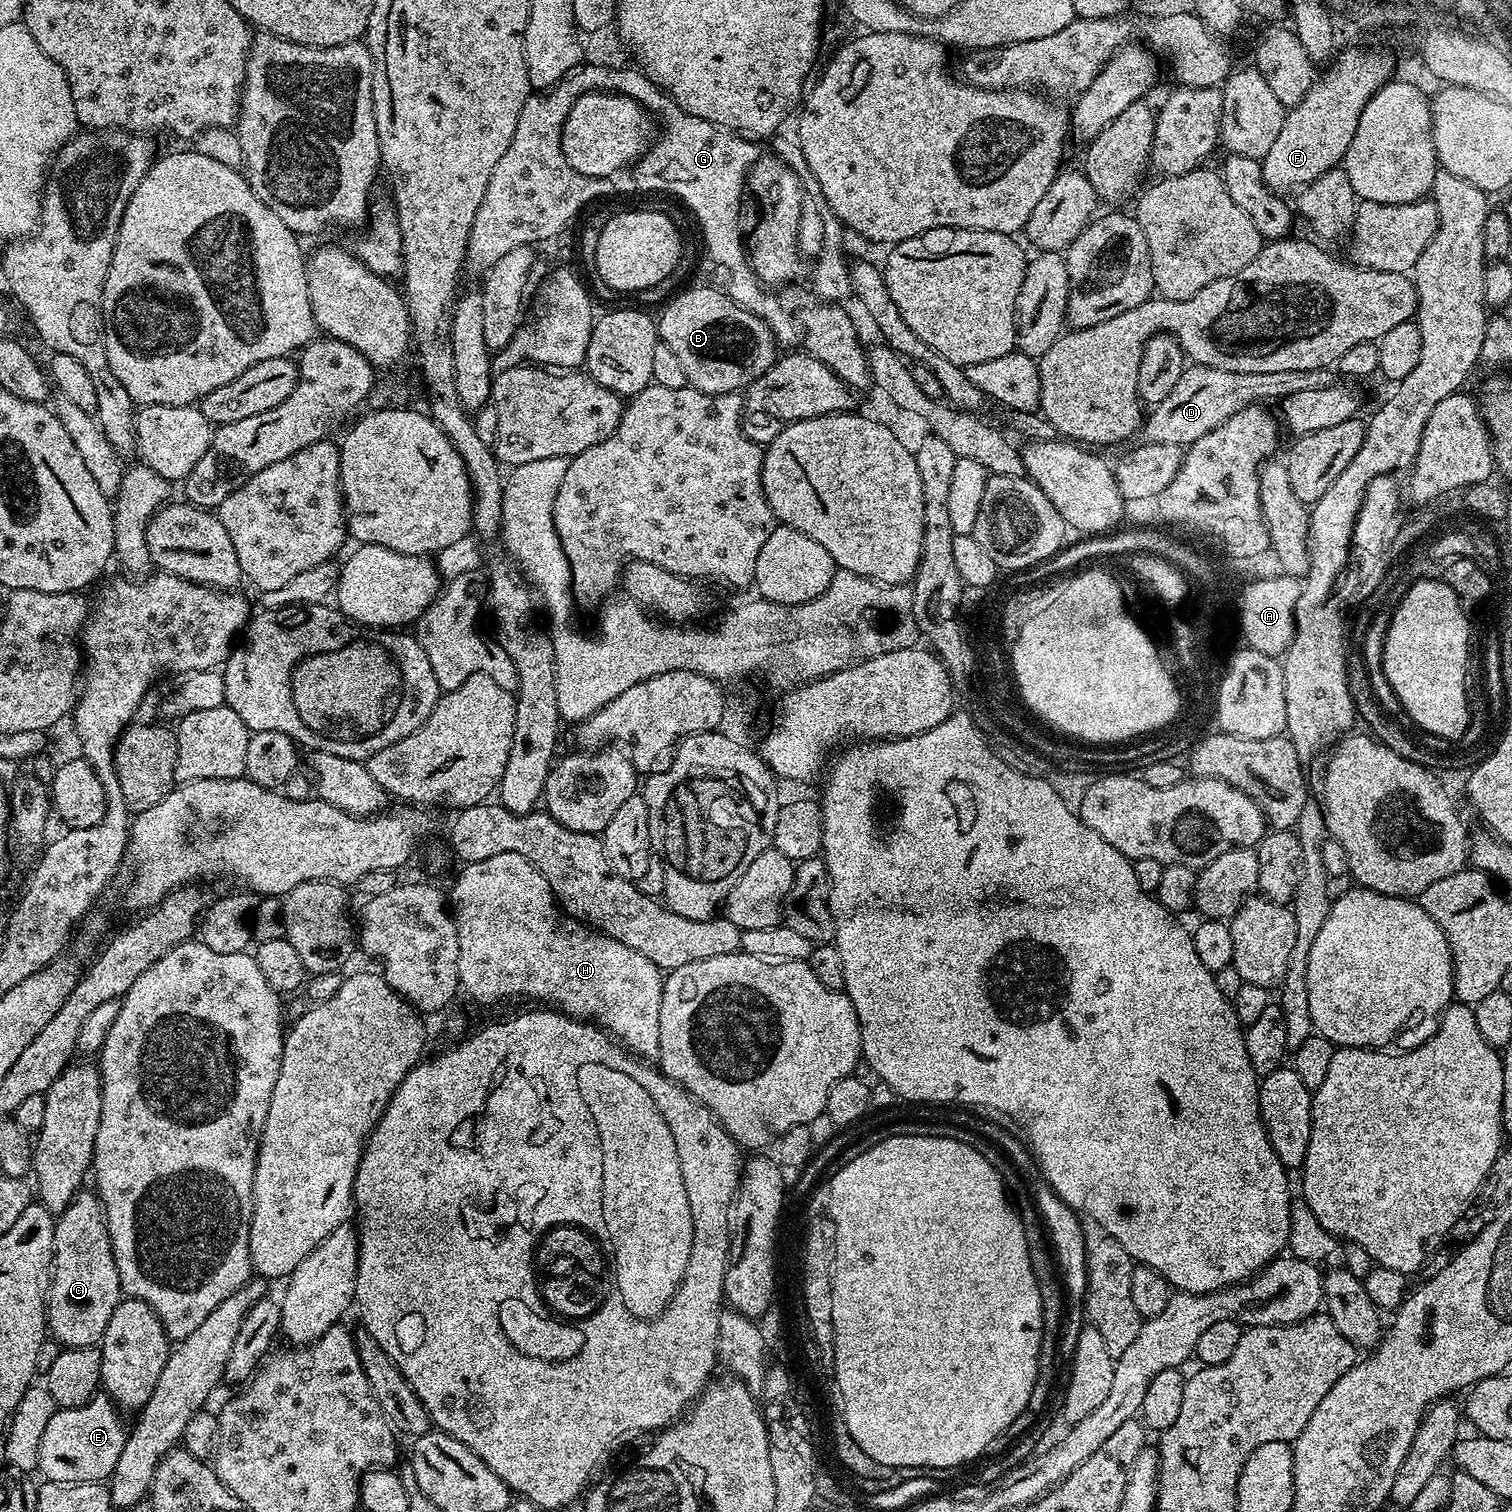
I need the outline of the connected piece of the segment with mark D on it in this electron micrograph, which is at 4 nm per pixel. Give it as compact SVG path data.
M1190 364L1185 367L1182 378L1174 386L1173 393L1155 405L1144 426L1143 439L1147 443L1167 442L1171 445L1193 444L1203 434L1225 424L1238 410L1254 403L1276 401L1298 394L1299 391L1326 390L1340 382L1335 369L1288 370L1273 374L1239 374L1238 371L1206 367L1205 364Z

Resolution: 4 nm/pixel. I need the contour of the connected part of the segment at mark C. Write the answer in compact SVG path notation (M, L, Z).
M81 1190L77 1192L71 1206L59 1213L55 1221L50 1279L46 1284L46 1328L51 1339L64 1348L91 1348L99 1345L106 1330L106 1322L110 1322L110 1314L114 1314L122 1299L120 1275L104 1221L104 1208L95 1191Z

